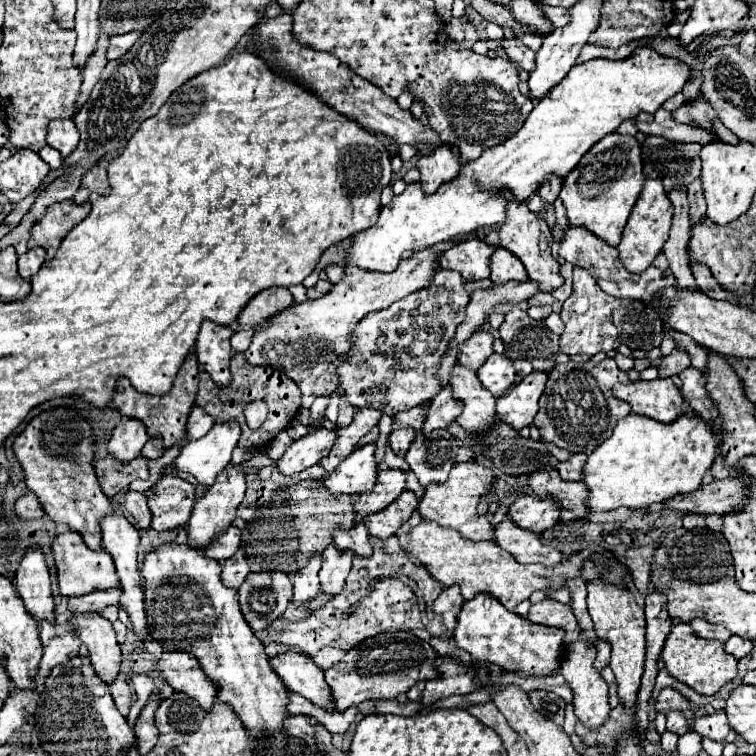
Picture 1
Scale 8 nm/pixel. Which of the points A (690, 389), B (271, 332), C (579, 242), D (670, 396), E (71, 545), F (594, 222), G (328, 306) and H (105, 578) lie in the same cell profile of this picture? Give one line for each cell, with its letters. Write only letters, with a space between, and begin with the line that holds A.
A
B G
C
D
E H
F

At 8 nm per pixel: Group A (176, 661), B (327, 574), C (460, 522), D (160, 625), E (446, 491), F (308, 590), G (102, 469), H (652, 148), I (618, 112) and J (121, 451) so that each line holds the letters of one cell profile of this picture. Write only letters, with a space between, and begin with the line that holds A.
A
B
C E
D
F
G
H
I
J

